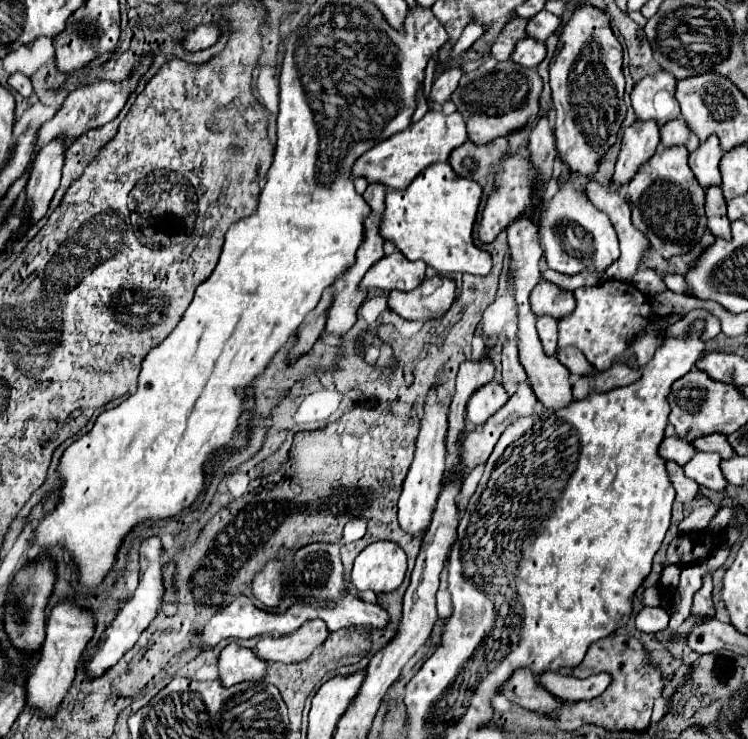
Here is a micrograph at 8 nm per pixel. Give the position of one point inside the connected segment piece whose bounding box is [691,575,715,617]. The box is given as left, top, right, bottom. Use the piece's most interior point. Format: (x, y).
(702, 605)

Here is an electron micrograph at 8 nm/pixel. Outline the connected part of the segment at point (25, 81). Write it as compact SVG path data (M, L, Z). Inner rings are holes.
M13 73L13 75L9 77L9 85L11 85L13 89L17 89L23 97L29 97L29 95L33 93L31 79L29 79L27 75L23 75L23 73Z

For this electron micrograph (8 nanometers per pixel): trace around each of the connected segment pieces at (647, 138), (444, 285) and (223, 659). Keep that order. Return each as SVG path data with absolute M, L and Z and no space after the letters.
M637 121L625 129L623 147L615 165L613 187L619 189L631 181L639 167L655 155L659 145L659 127L655 121Z
M435 275L433 279L419 285L415 291L391 291L389 309L397 315L413 321L439 319L455 301L455 281L445 275Z
M229 643L219 655L219 679L227 687L241 681L261 681L267 665L267 661L255 657L253 649Z

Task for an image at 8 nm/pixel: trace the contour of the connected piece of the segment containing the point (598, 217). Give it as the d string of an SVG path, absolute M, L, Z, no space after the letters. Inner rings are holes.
M571 183L559 185L557 195L547 205L541 205L541 211L537 211L537 221L541 223L541 247L549 269L567 275L579 273L587 267L605 271L607 265L619 257L619 243L611 221L605 213L597 211L587 197L577 193Z

